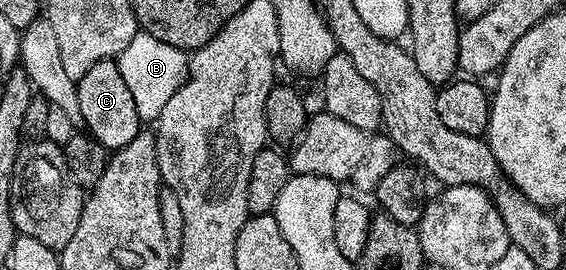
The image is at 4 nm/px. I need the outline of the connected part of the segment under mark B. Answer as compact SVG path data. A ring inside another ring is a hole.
M142 32L129 40L129 48L122 50L117 61L121 77L129 87L129 92L133 92L133 104L137 104L137 112L143 120L158 119L161 108L165 108L165 104L173 97L173 92L181 88L189 69L188 51L173 44L165 44L165 40L157 40L157 36Z

